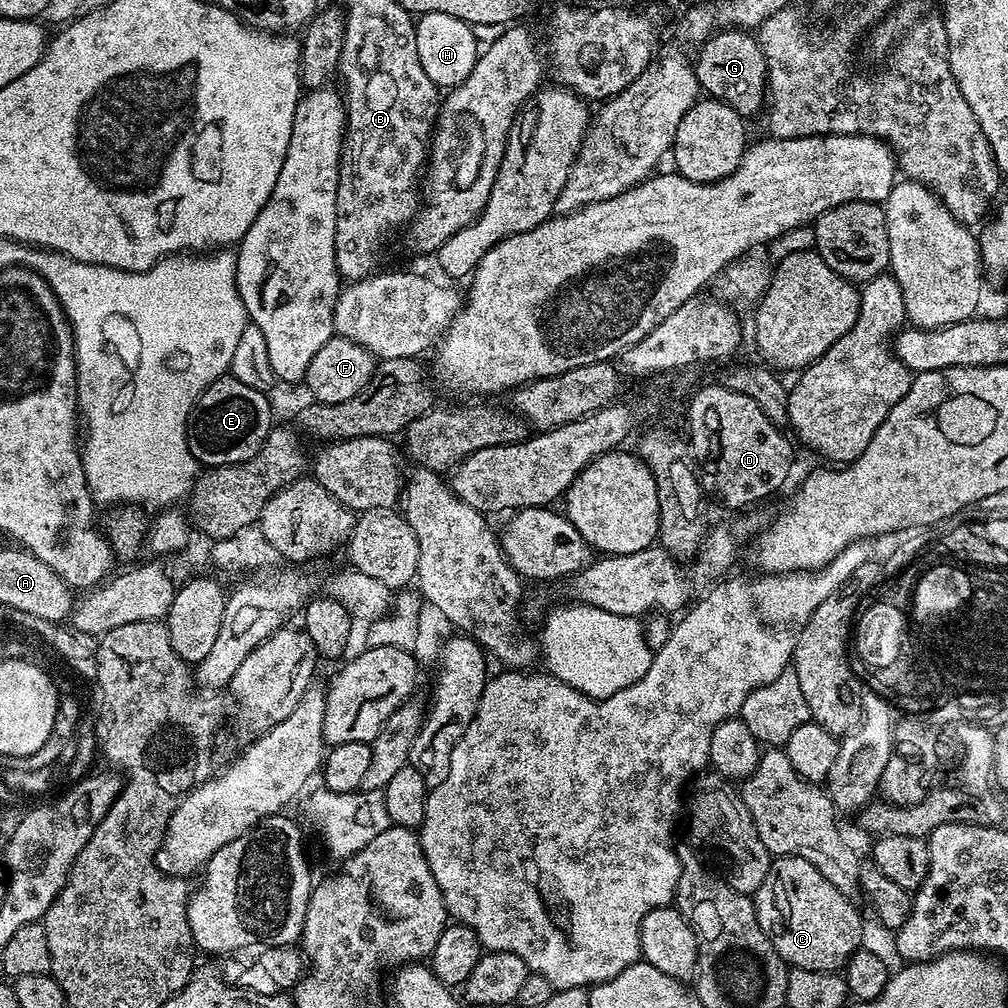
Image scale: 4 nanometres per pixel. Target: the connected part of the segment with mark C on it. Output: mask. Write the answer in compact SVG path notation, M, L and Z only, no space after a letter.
M777 856L773 859L770 870L766 874L766 882L758 886L754 893L758 926L770 938L774 950L782 957L785 964L802 970L818 970L819 972L835 972L847 969L848 960L855 952L861 951L860 939L864 936L864 924L860 921L860 912L853 901L843 896L806 858L797 856Z

